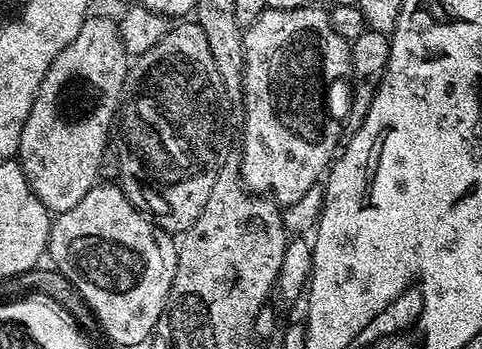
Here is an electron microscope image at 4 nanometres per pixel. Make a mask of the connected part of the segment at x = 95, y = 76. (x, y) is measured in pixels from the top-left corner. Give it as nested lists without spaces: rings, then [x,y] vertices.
[[[103,21],[82,24],[78,36],[74,36],[74,40],[70,40],[70,44],[58,52],[54,64],[50,64],[34,96],[30,116],[26,116],[26,124],[22,128],[18,161],[34,196],[38,196],[38,200],[42,200],[44,207],[53,215],[74,208],[74,204],[78,204],[78,200],[82,200],[82,196],[97,185],[102,152],[110,145],[108,133],[111,130],[113,133],[118,118],[129,69],[130,55],[122,44],[120,27]]]

